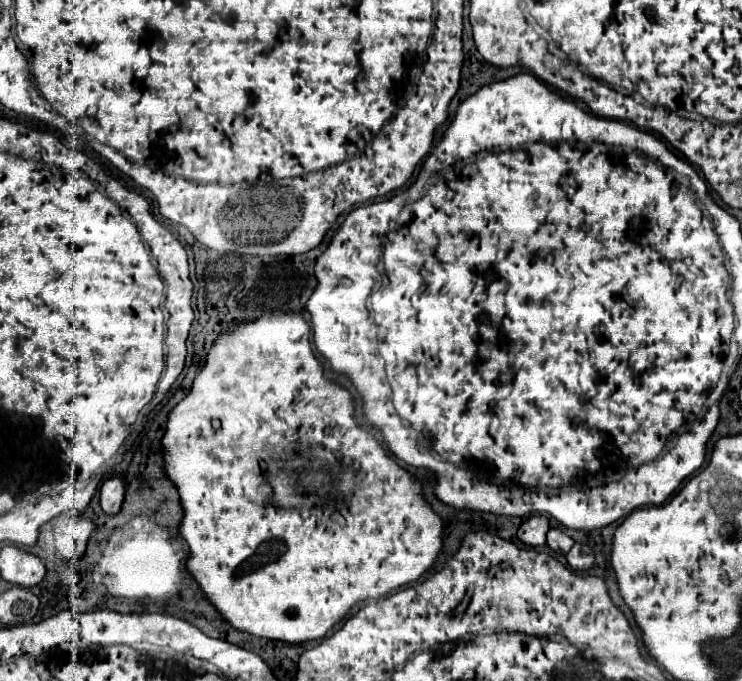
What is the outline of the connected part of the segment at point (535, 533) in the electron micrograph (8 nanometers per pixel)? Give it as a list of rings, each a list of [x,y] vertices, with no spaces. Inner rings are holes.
[[[532,516],[528,518],[520,530],[518,530],[518,538],[528,544],[528,546],[542,546],[546,542],[546,532],[548,532],[550,524],[548,518],[544,516]]]

